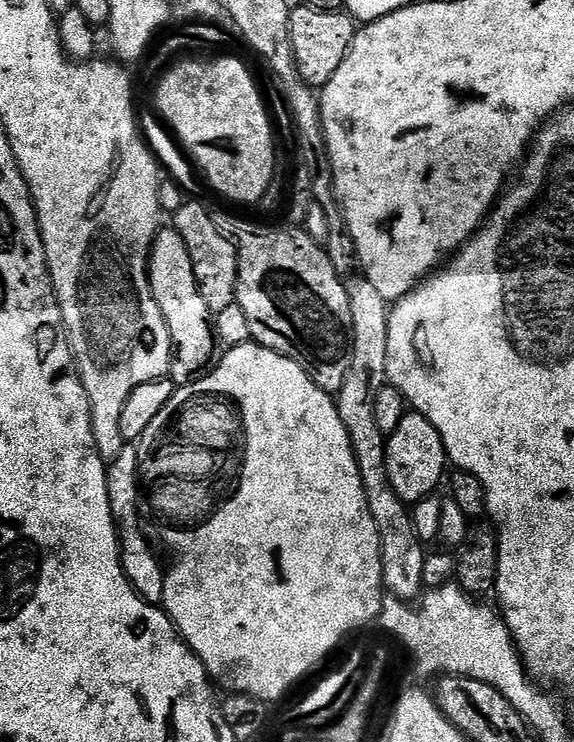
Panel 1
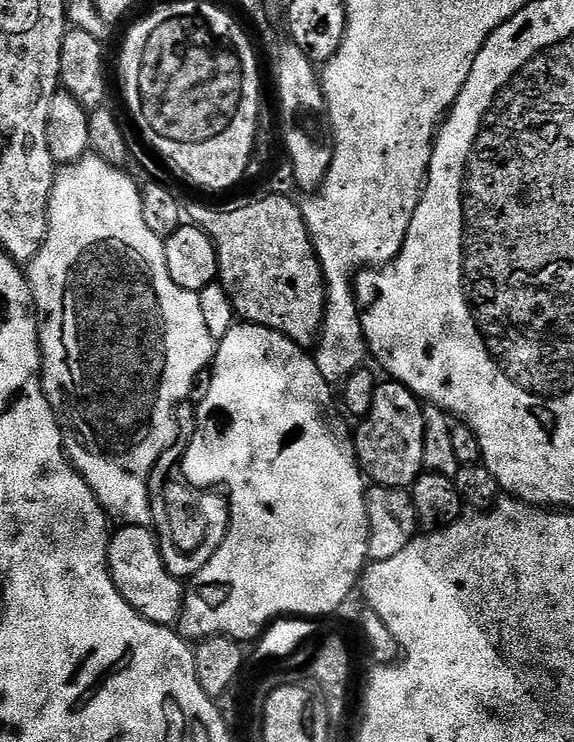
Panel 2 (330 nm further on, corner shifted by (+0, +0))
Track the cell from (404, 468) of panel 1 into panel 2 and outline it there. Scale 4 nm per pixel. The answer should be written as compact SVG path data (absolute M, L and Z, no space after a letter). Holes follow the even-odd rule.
M395 382L381 383L374 394L374 402L370 406L368 415L359 421L360 429L355 429L356 459L361 469L373 485L381 484L387 488L411 489L412 483L420 473L425 471L422 458L424 445L424 408L416 395L404 384Z

